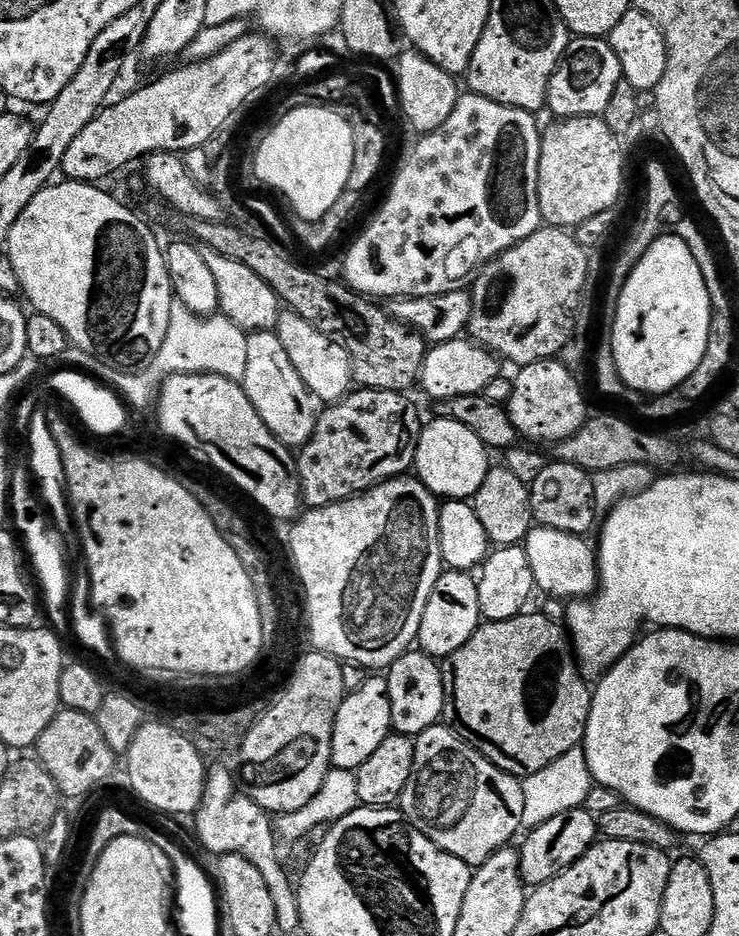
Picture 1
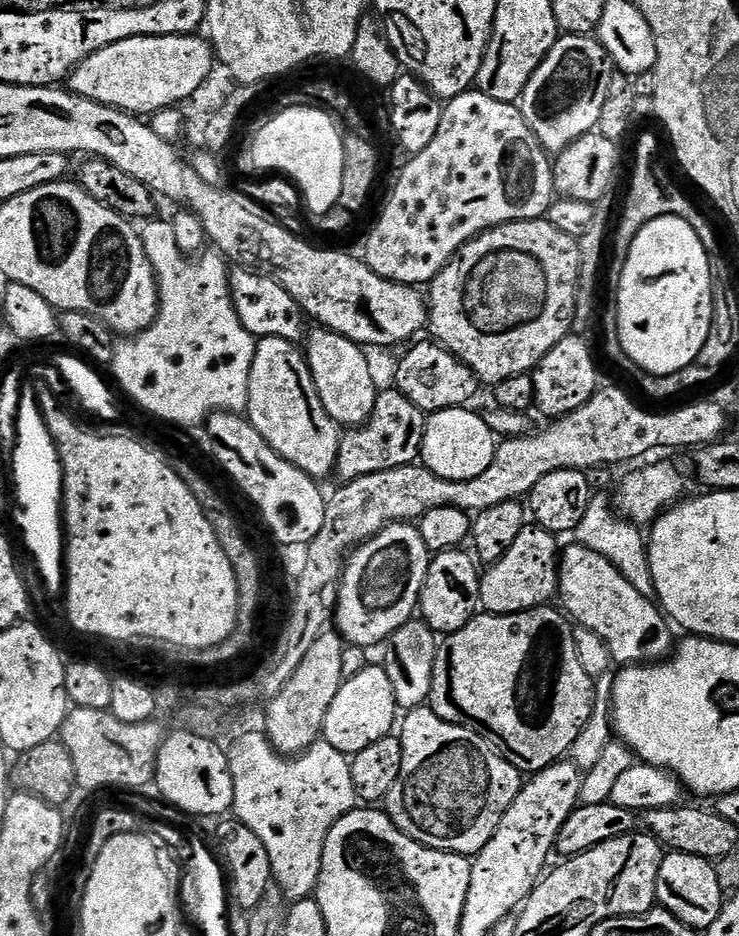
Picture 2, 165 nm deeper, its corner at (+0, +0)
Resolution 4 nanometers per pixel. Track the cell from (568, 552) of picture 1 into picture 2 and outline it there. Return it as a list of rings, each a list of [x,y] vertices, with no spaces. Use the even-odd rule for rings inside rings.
[[[572,542],[569,548],[565,547],[560,554],[560,587],[558,589],[558,600],[561,600],[563,611],[577,625],[581,624],[584,628],[596,632],[600,640],[608,647],[608,652],[617,660],[617,665],[631,666],[634,664],[646,664],[664,659],[674,648],[672,632],[668,629],[670,620],[662,611],[659,603],[654,600],[642,598],[626,578],[602,554],[594,554],[594,550],[586,550],[586,546]]]

